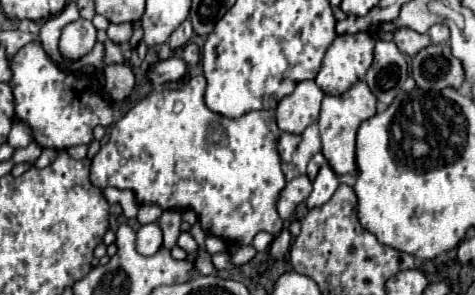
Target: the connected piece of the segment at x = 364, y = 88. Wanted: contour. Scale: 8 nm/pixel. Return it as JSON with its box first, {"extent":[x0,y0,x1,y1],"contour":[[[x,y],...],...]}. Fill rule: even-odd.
{"extent":[320,80,376,176],"contour":[[[364,80],[356,82],[348,92],[330,96],[326,94],[322,100],[322,110],[320,110],[320,136],[322,136],[322,154],[326,156],[328,164],[332,170],[342,176],[342,174],[354,174],[356,172],[356,156],[354,156],[354,140],[356,132],[362,120],[370,118],[376,114],[376,96],[370,92],[368,84]]]}

